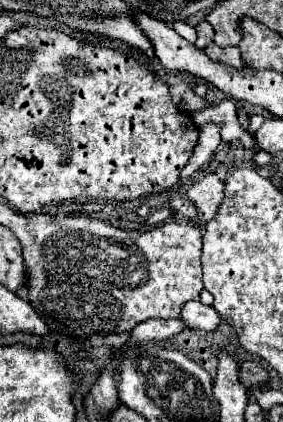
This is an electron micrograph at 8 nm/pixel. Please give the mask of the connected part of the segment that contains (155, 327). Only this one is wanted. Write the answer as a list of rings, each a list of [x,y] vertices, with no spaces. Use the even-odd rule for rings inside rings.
[[[147,320],[143,324],[139,324],[133,332],[131,332],[131,340],[129,344],[139,344],[139,342],[159,342],[159,340],[167,340],[173,334],[179,334],[183,330],[183,320]]]

